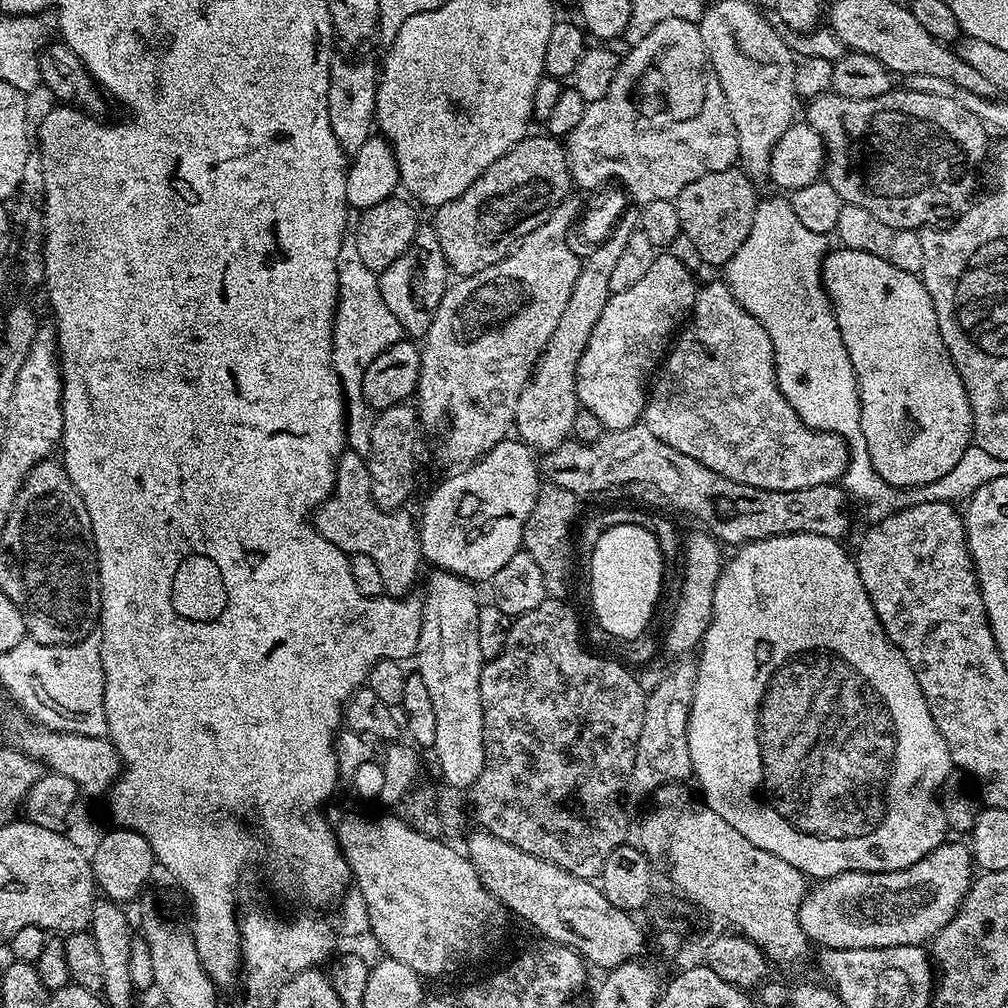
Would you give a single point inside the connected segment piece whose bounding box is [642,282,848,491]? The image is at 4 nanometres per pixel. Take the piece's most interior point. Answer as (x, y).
(717, 399)

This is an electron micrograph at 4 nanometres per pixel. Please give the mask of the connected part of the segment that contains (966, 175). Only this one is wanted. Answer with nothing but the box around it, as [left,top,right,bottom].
[806,90,990,230]

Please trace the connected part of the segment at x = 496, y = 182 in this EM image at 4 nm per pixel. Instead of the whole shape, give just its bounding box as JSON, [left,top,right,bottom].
[434,134,574,277]

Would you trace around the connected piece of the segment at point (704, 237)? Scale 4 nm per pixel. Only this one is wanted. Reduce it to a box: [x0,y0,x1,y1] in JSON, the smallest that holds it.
[675,166,758,266]

